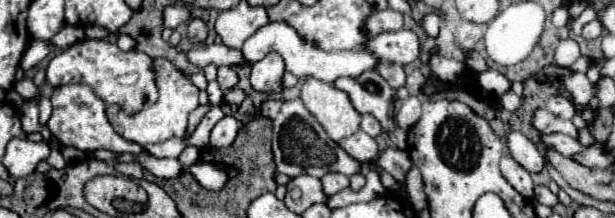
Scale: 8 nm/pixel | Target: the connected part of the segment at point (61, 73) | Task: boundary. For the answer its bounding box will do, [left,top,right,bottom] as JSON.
[47,39,157,113]

